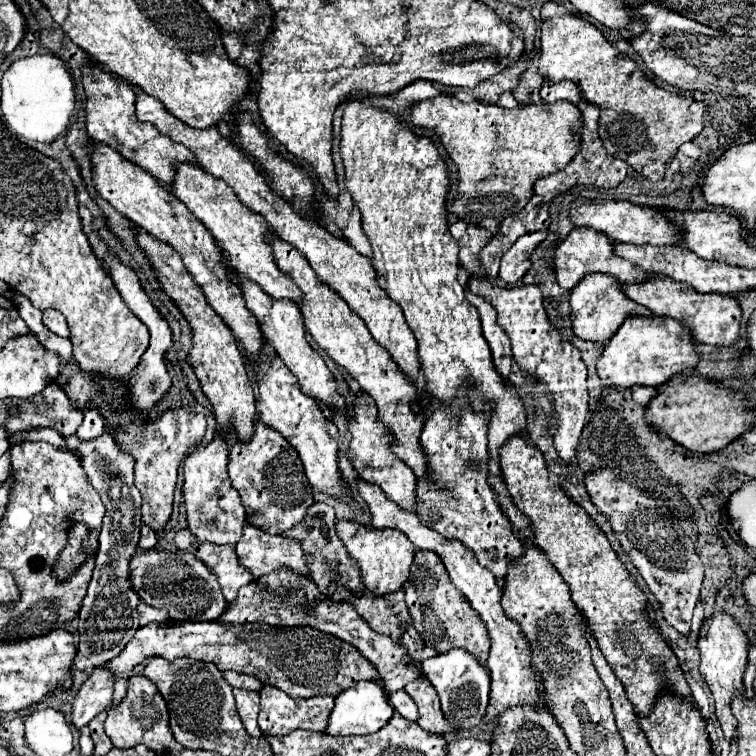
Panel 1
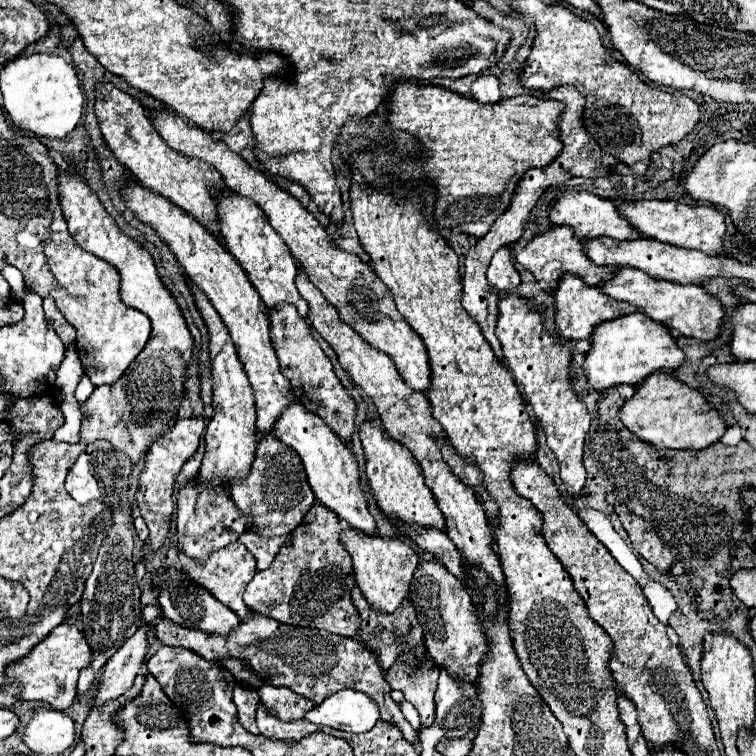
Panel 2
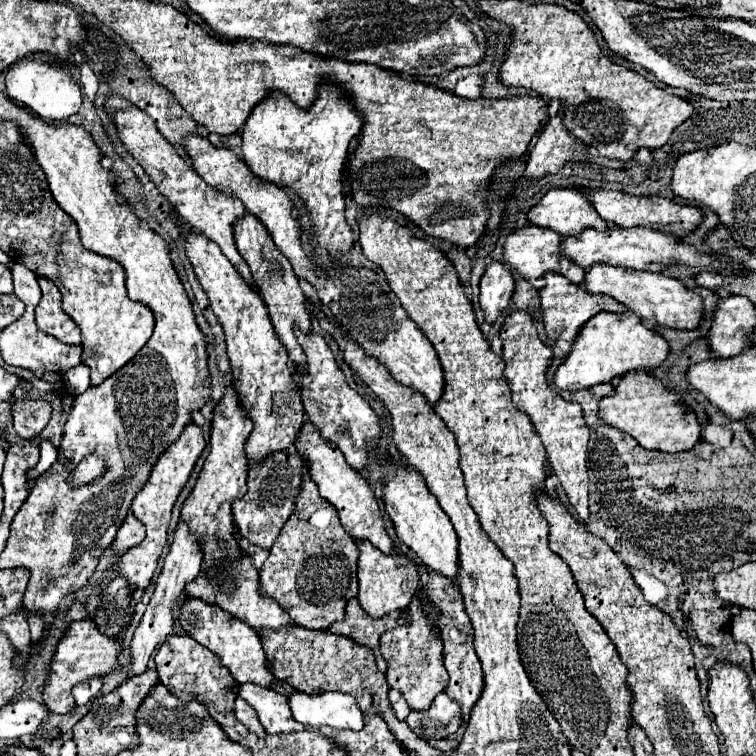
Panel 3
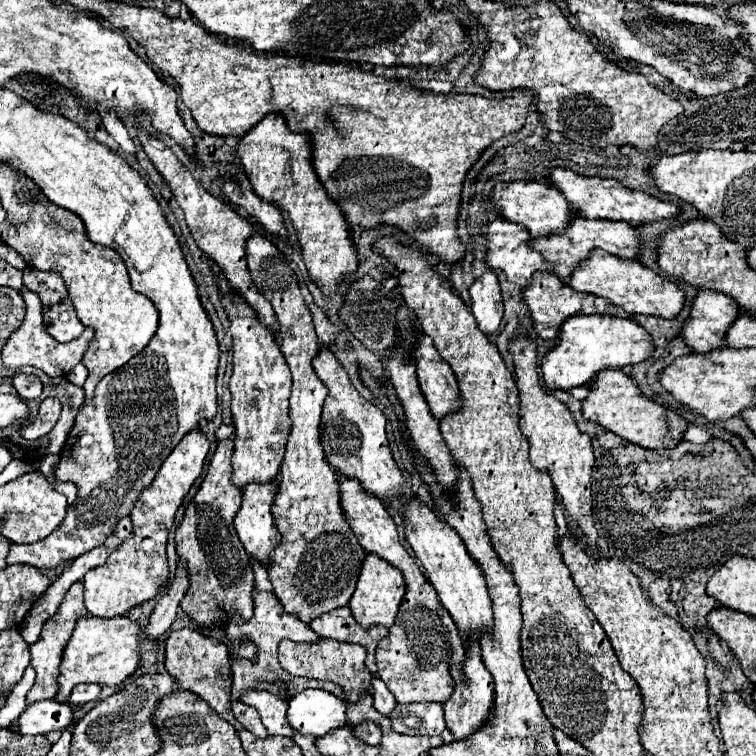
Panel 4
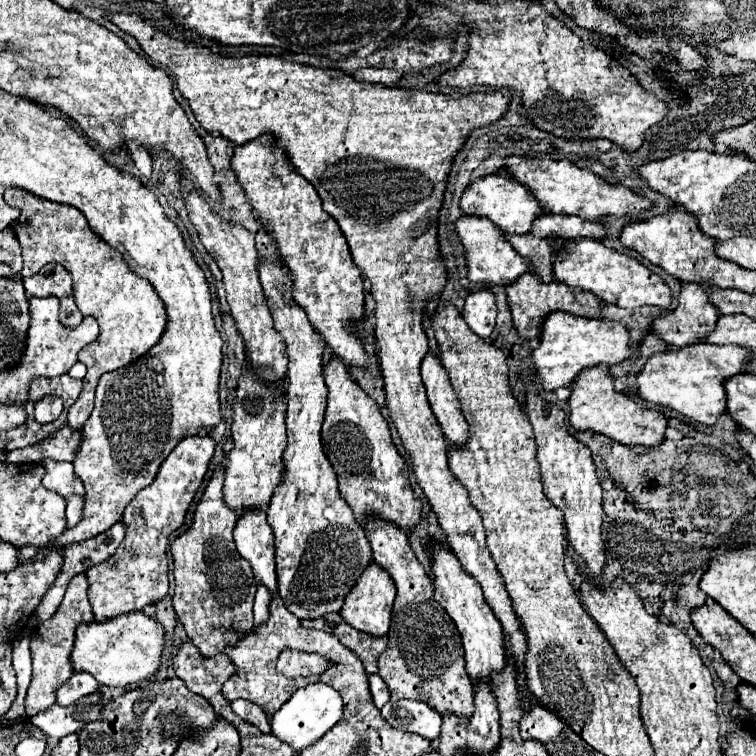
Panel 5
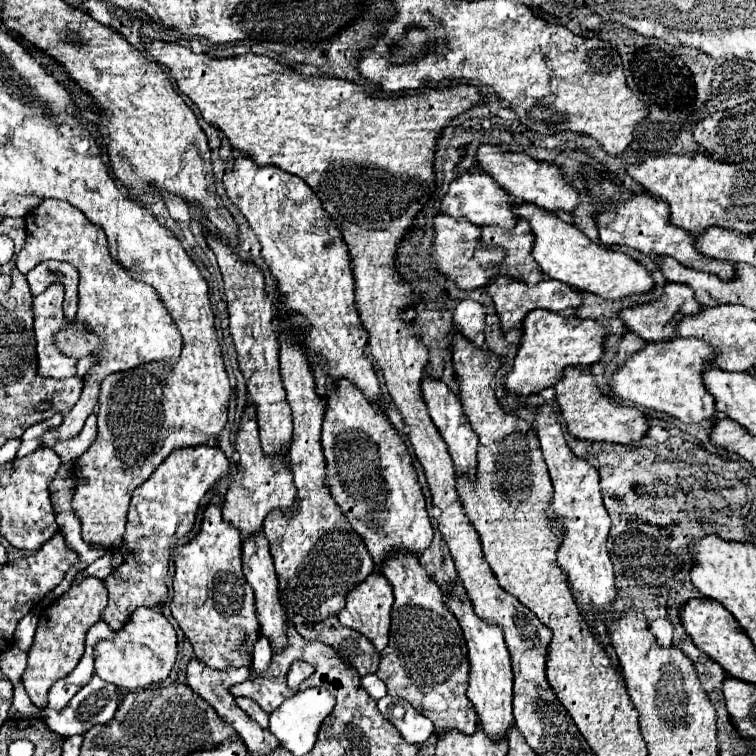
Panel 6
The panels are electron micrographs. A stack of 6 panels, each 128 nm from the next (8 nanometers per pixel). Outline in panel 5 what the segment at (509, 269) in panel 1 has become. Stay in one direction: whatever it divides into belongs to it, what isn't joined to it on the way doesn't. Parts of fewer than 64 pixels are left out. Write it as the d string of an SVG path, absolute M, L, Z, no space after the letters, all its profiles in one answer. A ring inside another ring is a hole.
M478 290L468 294L462 310L462 318L470 326L470 330L478 336L490 336L496 320L496 304L494 296L488 290Z

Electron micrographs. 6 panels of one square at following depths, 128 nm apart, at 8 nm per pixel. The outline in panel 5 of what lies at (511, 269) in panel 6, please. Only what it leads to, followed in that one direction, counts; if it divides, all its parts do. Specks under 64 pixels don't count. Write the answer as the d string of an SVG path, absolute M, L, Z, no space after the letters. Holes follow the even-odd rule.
M532 232L528 234L518 234L518 236L510 236L506 234L506 240L514 246L514 250L518 254L522 254L524 258L530 260L530 268L532 272L542 280L542 282L552 282L552 258L548 252L548 238L538 238Z

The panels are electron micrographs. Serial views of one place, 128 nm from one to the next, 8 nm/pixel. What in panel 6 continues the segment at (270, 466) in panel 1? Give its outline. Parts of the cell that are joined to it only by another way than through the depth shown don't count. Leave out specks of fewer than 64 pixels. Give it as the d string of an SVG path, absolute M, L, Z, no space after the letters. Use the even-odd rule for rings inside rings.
M260 532L260 536L256 536L256 540L244 540L244 544L242 544L242 568L244 568L244 576L246 576L248 584L252 584L252 588L254 588L260 632L262 632L262 636L268 638L272 652L280 654L284 650L284 646L288 646L286 630L290 626L288 626L288 620L286 620L286 610L282 608L280 598L278 598L278 580L276 580L270 550L268 550L268 542L266 542L262 532Z

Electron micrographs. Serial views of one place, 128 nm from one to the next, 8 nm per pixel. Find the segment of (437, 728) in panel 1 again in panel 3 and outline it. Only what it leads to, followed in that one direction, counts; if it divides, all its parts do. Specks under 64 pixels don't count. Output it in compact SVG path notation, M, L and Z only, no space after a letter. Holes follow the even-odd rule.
M420 590L414 596L414 600L408 604L408 622L406 626L398 626L394 630L384 632L384 636L380 638L380 654L388 664L386 670L386 680L390 684L390 688L398 690L410 708L414 710L426 710L432 700L442 694L446 690L446 668L444 668L444 644L440 640L440 636L436 634L438 630L438 620L440 616L436 616L436 612L426 614L424 612L424 598L420 598Z

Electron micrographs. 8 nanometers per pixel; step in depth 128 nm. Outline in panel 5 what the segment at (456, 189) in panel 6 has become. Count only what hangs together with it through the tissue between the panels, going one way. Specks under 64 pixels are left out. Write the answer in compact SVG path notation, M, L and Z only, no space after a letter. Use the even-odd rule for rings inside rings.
M490 174L476 178L462 194L460 198L460 208L464 214L472 214L478 218L488 218L494 222L502 232L506 234L524 234L530 232L532 220L542 214L542 208L534 200L534 196L514 178L508 178L504 174Z

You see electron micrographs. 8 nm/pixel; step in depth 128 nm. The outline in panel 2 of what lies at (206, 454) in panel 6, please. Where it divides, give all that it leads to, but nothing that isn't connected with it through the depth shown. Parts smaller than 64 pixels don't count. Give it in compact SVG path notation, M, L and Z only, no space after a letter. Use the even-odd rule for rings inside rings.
M188 418L188 420L178 420L172 428L172 432L164 434L164 438L160 438L150 450L148 456L144 460L144 470L140 474L140 484L138 484L138 492L136 492L136 502L140 508L140 516L144 518L150 536L144 544L144 556L142 560L146 560L146 554L156 552L158 548L162 548L168 530L170 530L170 518L174 512L174 484L176 484L176 476L180 474L182 466L186 464L186 460L196 452L198 444L200 444L200 436L204 432L204 422L202 418Z

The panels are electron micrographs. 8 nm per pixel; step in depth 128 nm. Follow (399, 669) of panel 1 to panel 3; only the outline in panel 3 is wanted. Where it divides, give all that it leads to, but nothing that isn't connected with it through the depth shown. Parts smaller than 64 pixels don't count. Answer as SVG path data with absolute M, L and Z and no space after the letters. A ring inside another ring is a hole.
M304 466L304 478L300 492L294 498L294 512L284 524L276 544L270 548L270 556L260 570L260 588L264 594L272 596L290 616L296 620L298 626L310 630L326 630L332 622L344 618L344 604L348 598L358 594L358 546L354 538L340 526L336 508L318 496L318 486L308 474L308 466Z

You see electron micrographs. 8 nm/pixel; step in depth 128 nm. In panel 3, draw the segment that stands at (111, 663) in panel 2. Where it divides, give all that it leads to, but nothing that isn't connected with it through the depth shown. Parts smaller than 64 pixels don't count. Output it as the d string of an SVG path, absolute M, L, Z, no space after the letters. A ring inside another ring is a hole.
M180 522L174 530L174 542L170 546L170 552L164 560L164 568L162 568L162 574L158 576L158 582L156 582L156 590L154 590L154 596L150 600L150 604L146 606L146 612L142 616L142 622L138 624L136 632L134 632L134 638L132 638L132 644L130 644L130 650L132 650L132 666L130 666L130 674L142 674L148 666L148 660L150 656L154 654L154 650L166 640L168 634L172 634L174 630L174 608L178 606L180 602L180 594L186 590L186 586L198 576L200 572L200 546L196 544L196 538L188 532L188 526L184 522Z

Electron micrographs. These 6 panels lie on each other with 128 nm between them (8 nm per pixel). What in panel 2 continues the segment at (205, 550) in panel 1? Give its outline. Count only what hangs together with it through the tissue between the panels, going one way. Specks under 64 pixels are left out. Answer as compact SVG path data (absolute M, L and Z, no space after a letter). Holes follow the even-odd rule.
M236 542L236 544L230 544L228 548L222 548L222 550L216 550L212 552L212 556L204 562L204 564L194 564L194 560L184 560L180 558L182 562L182 570L188 574L188 578L192 582L196 582L198 586L206 588L218 602L222 602L224 606L228 606L232 612L236 612L242 620L246 618L254 618L256 614L244 604L242 600L242 594L248 586L248 582L254 578L256 574L256 558L246 550L244 544Z

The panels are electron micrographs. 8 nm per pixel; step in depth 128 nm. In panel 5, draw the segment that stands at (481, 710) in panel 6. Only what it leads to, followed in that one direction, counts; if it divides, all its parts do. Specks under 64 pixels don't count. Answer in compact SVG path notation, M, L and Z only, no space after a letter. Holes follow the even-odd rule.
M428 544L428 552L432 554L432 570L434 570L434 598L436 602L448 612L448 616L456 622L456 628L462 636L464 652L466 652L466 672L472 680L474 686L478 684L488 684L492 686L492 674L502 672L508 656L506 656L506 644L504 644L504 634L498 618L486 604L482 596L480 584L464 572L460 562L450 550L444 548L434 548Z

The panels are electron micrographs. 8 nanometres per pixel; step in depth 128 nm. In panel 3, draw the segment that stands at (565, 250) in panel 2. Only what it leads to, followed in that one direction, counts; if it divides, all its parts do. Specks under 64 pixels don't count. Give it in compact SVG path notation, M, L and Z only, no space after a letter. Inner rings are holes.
M524 226L524 228L518 228L514 232L510 232L506 236L506 242L504 242L504 248L502 248L502 256L504 256L504 262L516 270L526 282L530 282L534 288L542 288L544 286L544 272L556 272L556 274L562 274L566 276L568 280L572 280L574 284L582 284L584 280L584 268L576 268L576 264L564 260L560 256L560 240L562 236L552 232L552 230L546 230L546 228L538 228L538 226Z

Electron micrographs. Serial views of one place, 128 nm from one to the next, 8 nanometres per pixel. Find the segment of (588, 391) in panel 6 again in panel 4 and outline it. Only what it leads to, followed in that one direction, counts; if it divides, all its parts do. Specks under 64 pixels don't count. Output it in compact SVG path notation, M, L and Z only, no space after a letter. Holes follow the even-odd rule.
M602 370L594 376L594 380L588 384L588 396L582 402L582 416L584 420L596 420L602 428L614 432L616 436L638 444L648 450L664 450L674 448L688 426L684 418L680 418L676 412L648 400L642 396L638 386L632 378L626 376L622 370Z

